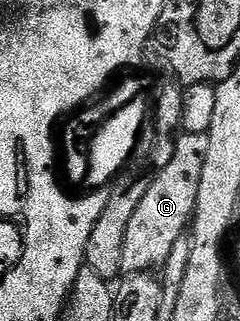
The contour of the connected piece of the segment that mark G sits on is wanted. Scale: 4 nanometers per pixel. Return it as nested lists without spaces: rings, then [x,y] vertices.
[[[207,131],[188,132],[176,136],[174,150],[168,156],[169,165],[158,172],[155,186],[148,185],[146,194],[130,226],[126,226],[126,239],[122,242],[122,273],[151,273],[159,269],[170,258],[174,242],[185,235],[191,225],[192,214],[196,210],[198,182],[202,182],[202,166],[206,162],[206,150],[210,150],[210,138]]]

